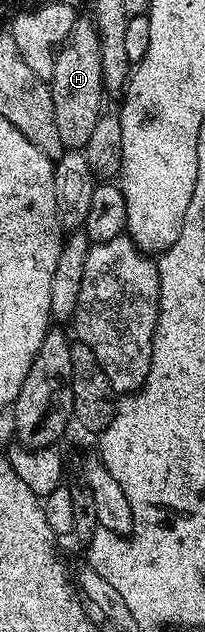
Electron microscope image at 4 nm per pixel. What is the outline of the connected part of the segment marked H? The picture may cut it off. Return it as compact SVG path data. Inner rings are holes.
M79 17L72 27L68 40L57 52L55 69L52 70L49 84L59 139L66 150L82 150L95 129L95 122L103 113L101 103L103 97L105 98L101 42L96 24L90 18Z

